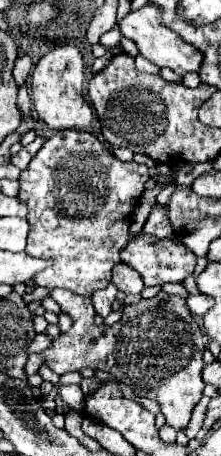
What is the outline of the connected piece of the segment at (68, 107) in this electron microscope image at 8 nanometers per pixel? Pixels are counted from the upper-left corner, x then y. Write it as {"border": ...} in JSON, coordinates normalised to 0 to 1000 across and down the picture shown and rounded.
{"border":[[[276,99],[176,129],[140,160],[140,217],[167,252],[231,283],[394,283],[421,261],[421,239],[376,200],[385,138],[348,99]]]}

